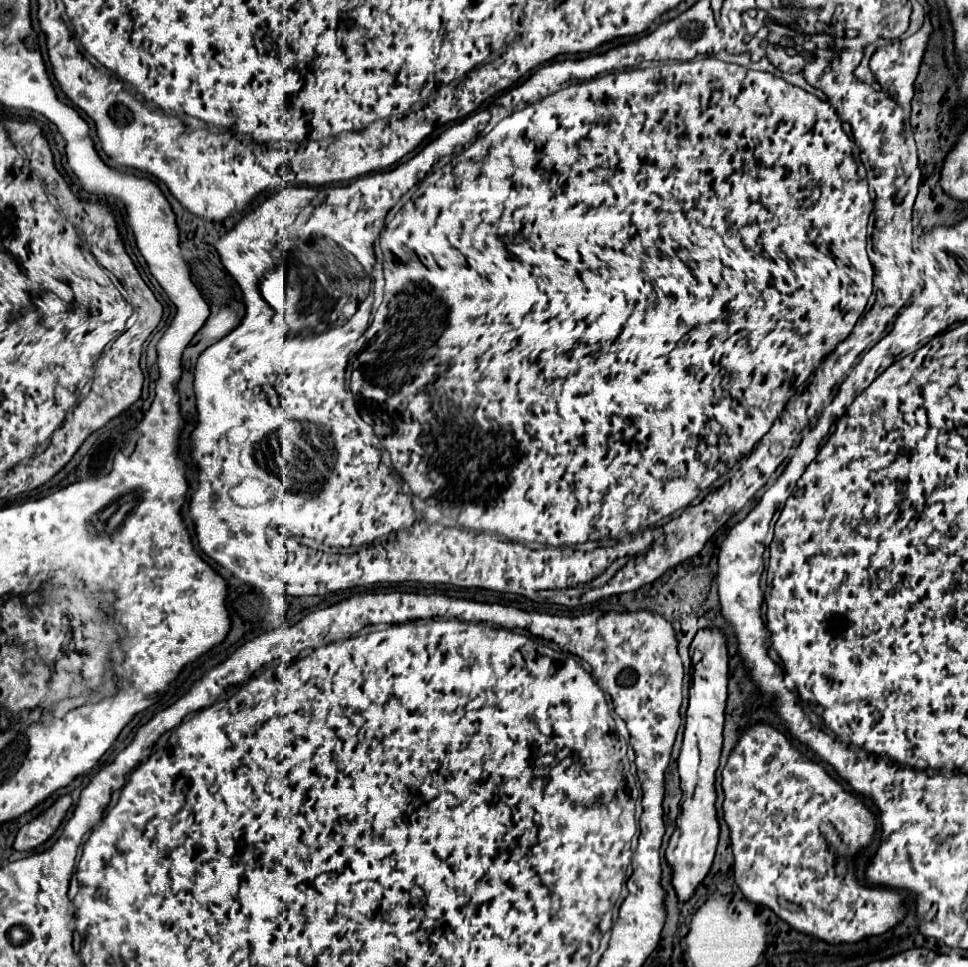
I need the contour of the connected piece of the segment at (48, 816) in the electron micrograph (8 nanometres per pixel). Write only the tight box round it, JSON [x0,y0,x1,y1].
[13,794,71,850]

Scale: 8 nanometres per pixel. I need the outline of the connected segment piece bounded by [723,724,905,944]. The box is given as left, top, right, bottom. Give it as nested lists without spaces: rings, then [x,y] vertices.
[[[767,724],[753,726],[745,730],[737,742],[733,754],[729,756],[727,766],[723,768],[723,790],[725,790],[725,822],[731,830],[733,846],[733,872],[735,882],[743,896],[749,902],[763,904],[771,908],[779,918],[799,932],[817,936],[825,942],[857,942],[865,936],[883,934],[903,920],[905,910],[901,906],[901,896],[887,888],[873,888],[855,880],[855,874],[849,872],[845,878],[837,876],[833,870],[835,854],[827,846],[825,836],[819,832],[819,824],[831,824],[837,832],[845,828],[851,830],[853,824],[861,824],[859,834],[853,834],[849,848],[865,848],[875,832],[873,814],[857,800],[853,794],[845,792],[839,782],[835,782],[821,764],[805,758],[795,750],[789,738]]]

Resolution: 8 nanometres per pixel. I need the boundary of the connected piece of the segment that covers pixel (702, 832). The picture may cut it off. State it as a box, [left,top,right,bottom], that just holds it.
[667,630,727,900]

